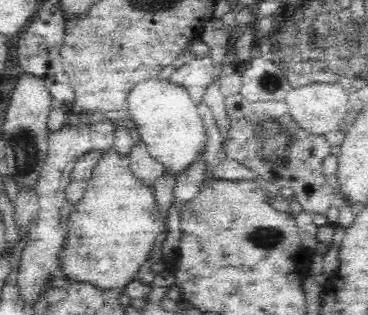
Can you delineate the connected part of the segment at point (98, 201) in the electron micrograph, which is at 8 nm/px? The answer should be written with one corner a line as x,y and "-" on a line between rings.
112,148
97,166
85,187
83,196
76,202
75,210
67,216
67,232
55,255
57,266
63,270
63,278
72,283
87,283
101,294
125,292
127,284
135,279
135,274
145,264
161,234
160,214
156,211
153,191
144,186
143,180
136,180
131,173
129,158
123,157

